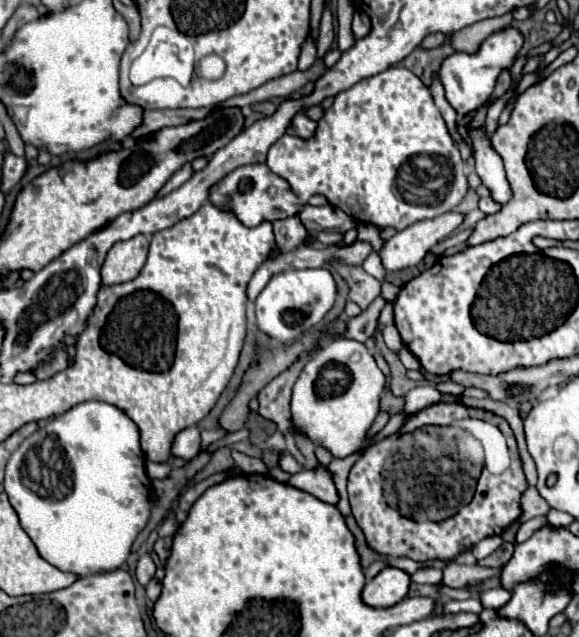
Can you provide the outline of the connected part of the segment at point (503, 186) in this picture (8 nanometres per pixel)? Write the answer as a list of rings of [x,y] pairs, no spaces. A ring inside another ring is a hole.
[[[467,125],[467,135],[471,139],[471,149],[473,149],[473,159],[475,159],[475,171],[483,179],[483,185],[491,191],[491,197],[497,203],[507,203],[511,199],[511,187],[505,179],[503,171],[503,159],[501,155],[493,149],[491,139],[485,131],[485,125],[481,127],[471,127]]]

